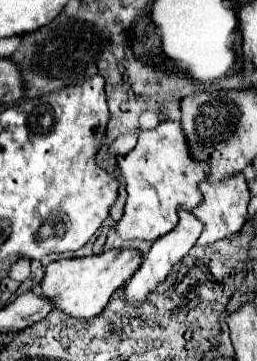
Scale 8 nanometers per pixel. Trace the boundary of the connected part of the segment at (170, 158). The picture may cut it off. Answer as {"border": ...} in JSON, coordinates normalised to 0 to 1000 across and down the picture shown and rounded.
{"border":[[[634,335],[588,363],[549,363],[533,407],[486,435],[455,440],[463,479],[486,496],[494,562],[447,645],[471,668],[611,668],[689,623],[696,579],[759,579],[790,546],[767,524],[774,501],[798,496],[790,452],[735,435],[720,374],[696,335]]]}

